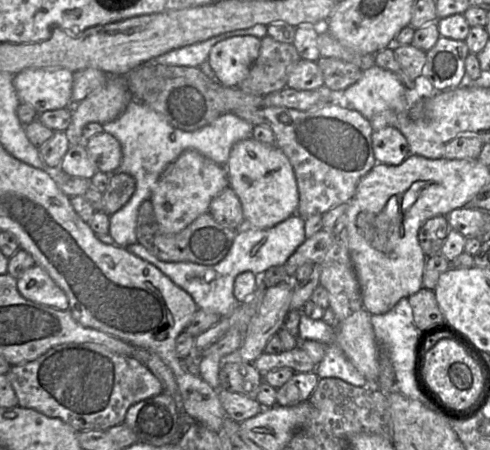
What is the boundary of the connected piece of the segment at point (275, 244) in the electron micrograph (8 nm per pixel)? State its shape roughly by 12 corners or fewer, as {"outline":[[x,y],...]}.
{"outline":[[295,214],[269,229],[238,230],[215,265],[164,262],[126,248],[224,318],[239,304],[239,274],[285,265],[306,239]]}

